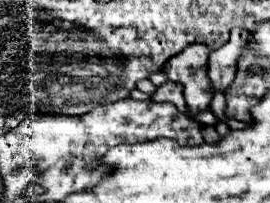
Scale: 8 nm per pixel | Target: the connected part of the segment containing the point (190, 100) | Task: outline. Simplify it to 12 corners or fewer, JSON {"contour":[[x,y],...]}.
{"contour":[[190,43],[162,65],[184,87],[188,115],[208,111],[214,97],[210,51]]}

